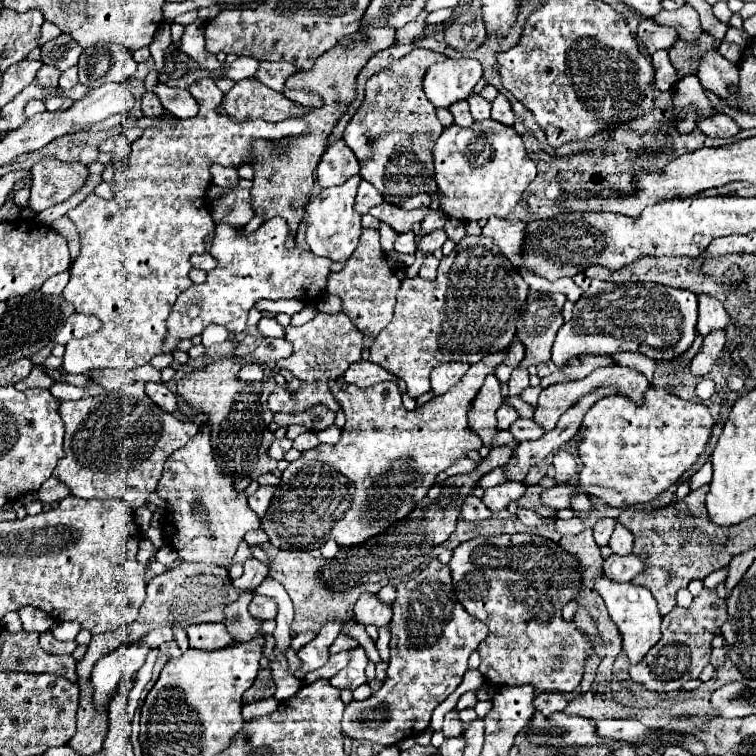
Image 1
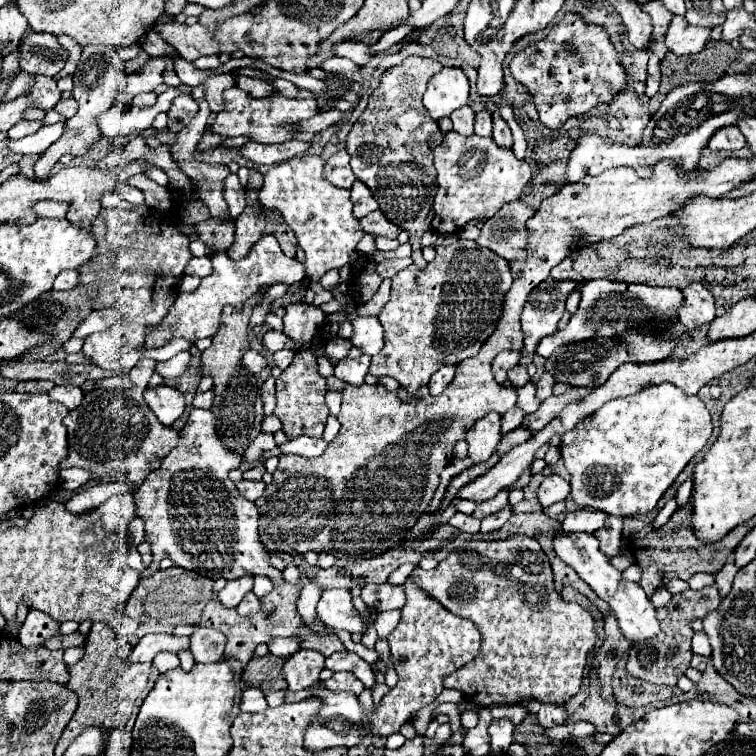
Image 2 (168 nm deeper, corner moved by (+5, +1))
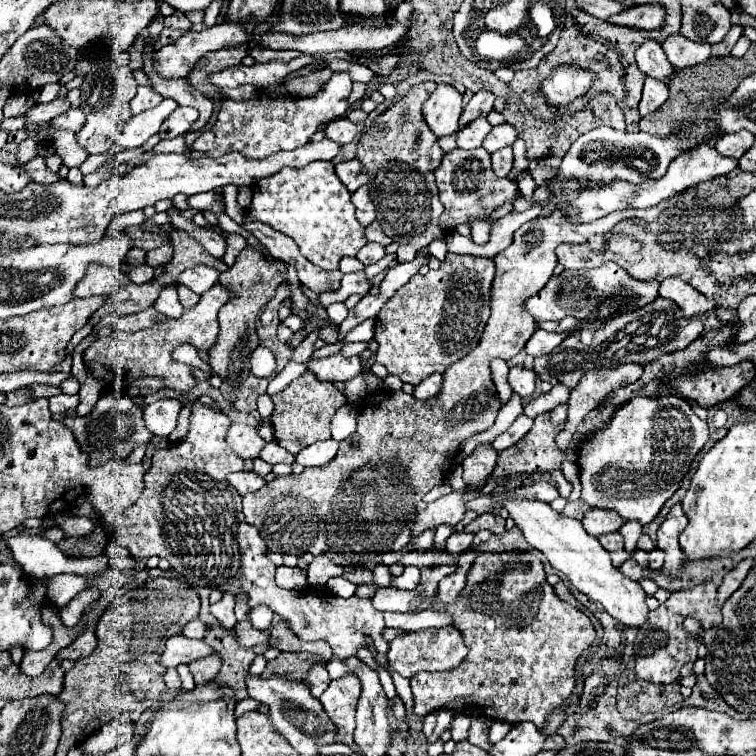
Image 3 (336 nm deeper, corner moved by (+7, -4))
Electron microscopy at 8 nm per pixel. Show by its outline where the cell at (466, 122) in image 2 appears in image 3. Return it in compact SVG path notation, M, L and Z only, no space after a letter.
M486 117L472 121L468 127L460 129L456 133L458 147L460 149L476 149L476 147L480 147L482 145L482 139L490 133L490 129L492 129L492 125L486 121Z

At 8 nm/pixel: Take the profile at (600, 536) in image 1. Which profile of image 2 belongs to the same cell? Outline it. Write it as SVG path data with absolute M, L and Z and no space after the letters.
M608 516L604 526L594 532L600 542L600 552L606 556L616 556L622 546L622 518L620 516Z

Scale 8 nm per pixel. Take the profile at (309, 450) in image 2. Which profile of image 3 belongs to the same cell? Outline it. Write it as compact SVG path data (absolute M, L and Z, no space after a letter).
M328 439L328 441L318 441L302 449L296 461L304 467L324 467L326 463L330 463L330 459L336 457L336 453L338 453L338 441Z

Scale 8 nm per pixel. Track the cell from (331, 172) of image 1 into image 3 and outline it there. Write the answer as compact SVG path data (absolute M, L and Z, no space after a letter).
M358 159L338 163L336 165L336 173L338 173L340 181L346 185L346 189L350 193L354 193L364 183L368 183L368 175L366 175L366 171L364 171L364 167L362 167L362 163Z

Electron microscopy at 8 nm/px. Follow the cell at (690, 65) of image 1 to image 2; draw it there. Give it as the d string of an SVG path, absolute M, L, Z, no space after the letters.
M708 42L700 54L676 56L668 52L662 60L662 82L658 94L650 98L650 114L654 114L664 96L684 82L712 82L726 74L726 66L736 60L736 50L726 42Z

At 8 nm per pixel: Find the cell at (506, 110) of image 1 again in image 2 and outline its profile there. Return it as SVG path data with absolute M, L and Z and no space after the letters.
M492 112L492 138L504 146L504 148L510 148L512 146L512 134L510 134L510 128L508 124L504 122L504 118L500 116L500 112Z

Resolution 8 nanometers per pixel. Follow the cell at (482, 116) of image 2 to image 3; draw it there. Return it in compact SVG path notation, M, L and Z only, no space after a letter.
M504 123L504 125L498 125L498 127L492 127L492 131L488 133L488 137L484 139L484 149L488 153L494 153L506 145L514 145L514 141L518 139L518 133L512 125Z

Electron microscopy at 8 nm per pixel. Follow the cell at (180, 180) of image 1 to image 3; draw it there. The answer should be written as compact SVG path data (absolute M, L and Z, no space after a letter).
M334 119L326 125L326 137L340 143L340 145L346 145L350 141L354 141L356 135L360 135L364 131L364 123L352 123L350 119Z

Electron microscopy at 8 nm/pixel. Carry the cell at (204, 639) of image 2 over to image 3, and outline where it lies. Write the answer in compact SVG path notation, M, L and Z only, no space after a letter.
M214 653L214 655L208 655L204 659L198 659L198 661L190 663L188 667L192 671L192 677L194 677L196 685L204 685L204 683L214 681L214 677L218 675L218 671L220 671L220 657Z

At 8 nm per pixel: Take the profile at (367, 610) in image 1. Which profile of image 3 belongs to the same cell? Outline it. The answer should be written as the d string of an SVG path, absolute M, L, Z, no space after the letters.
M456 563L444 565L444 567L424 567L422 569L422 581L416 589L412 591L402 591L402 589L380 589L374 597L372 603L378 611L394 611L394 613L418 613L426 611L430 603L436 597L438 583L446 575L452 575L456 571Z

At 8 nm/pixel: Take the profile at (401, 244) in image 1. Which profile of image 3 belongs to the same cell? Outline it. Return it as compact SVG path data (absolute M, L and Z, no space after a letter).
M366 243L366 245L358 251L356 257L358 257L364 265L372 265L372 263L380 261L384 255L386 255L386 253L384 253L384 247L382 247L382 245L378 245L378 243Z

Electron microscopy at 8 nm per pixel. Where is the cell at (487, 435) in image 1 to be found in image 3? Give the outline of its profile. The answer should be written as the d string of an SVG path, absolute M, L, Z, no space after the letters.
M480 447L480 449L476 449L476 453L472 453L470 457L464 459L462 479L472 491L478 491L480 487L484 487L488 483L492 471L496 467L496 457L498 457L498 453L492 447Z

